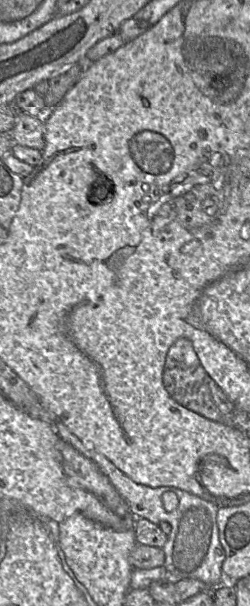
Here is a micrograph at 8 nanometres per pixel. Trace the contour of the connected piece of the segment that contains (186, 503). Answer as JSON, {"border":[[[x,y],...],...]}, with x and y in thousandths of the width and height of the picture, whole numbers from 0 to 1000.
{"border":[[[240,695],[208,701],[236,721],[312,746],[368,759],[420,782],[468,812],[500,825],[540,855],[576,855],[632,866],[664,861],[684,868],[648,903],[660,926],[652,936],[692,962],[724,955],[792,955],[832,965],[836,974],[892,964],[888,931],[900,913],[876,891],[868,868],[872,835],[776,815],[700,804],[600,804],[536,795],[412,751],[340,734]]]}

